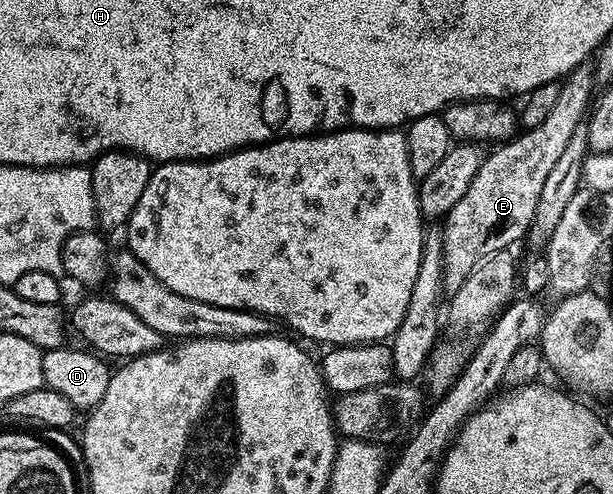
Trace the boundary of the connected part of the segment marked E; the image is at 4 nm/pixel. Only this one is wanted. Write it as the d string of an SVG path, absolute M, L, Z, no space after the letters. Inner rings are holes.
M586 62L579 66L576 66L569 75L566 75L564 80L560 83L560 90L558 99L555 100L555 105L551 108L551 113L548 115L542 124L537 125L533 129L522 131L519 135L511 138L508 142L502 143L499 147L496 147L494 153L488 153L485 157L485 162L480 166L479 172L475 174L475 179L472 180L471 185L467 188L466 195L463 196L463 199L459 200L458 204L455 204L455 208L451 210L449 214L446 215L442 230L444 232L444 289L446 295L453 295L461 288L461 286L465 283L465 280L469 278L469 274L473 272L473 270L482 263L482 261L486 260L490 254L498 253L501 250L510 249L514 247L514 243L522 240L528 235L528 231L531 223L533 222L535 208L538 207L539 204L539 195L543 192L544 181L547 180L548 173L551 172L551 169L555 168L555 163L561 156L563 156L563 151L567 148L567 141L571 140L571 136L574 135L575 128L577 126L582 125L588 110L590 109L593 95L591 96L593 90L595 91L595 81L596 81L596 73L595 68L592 63Z

